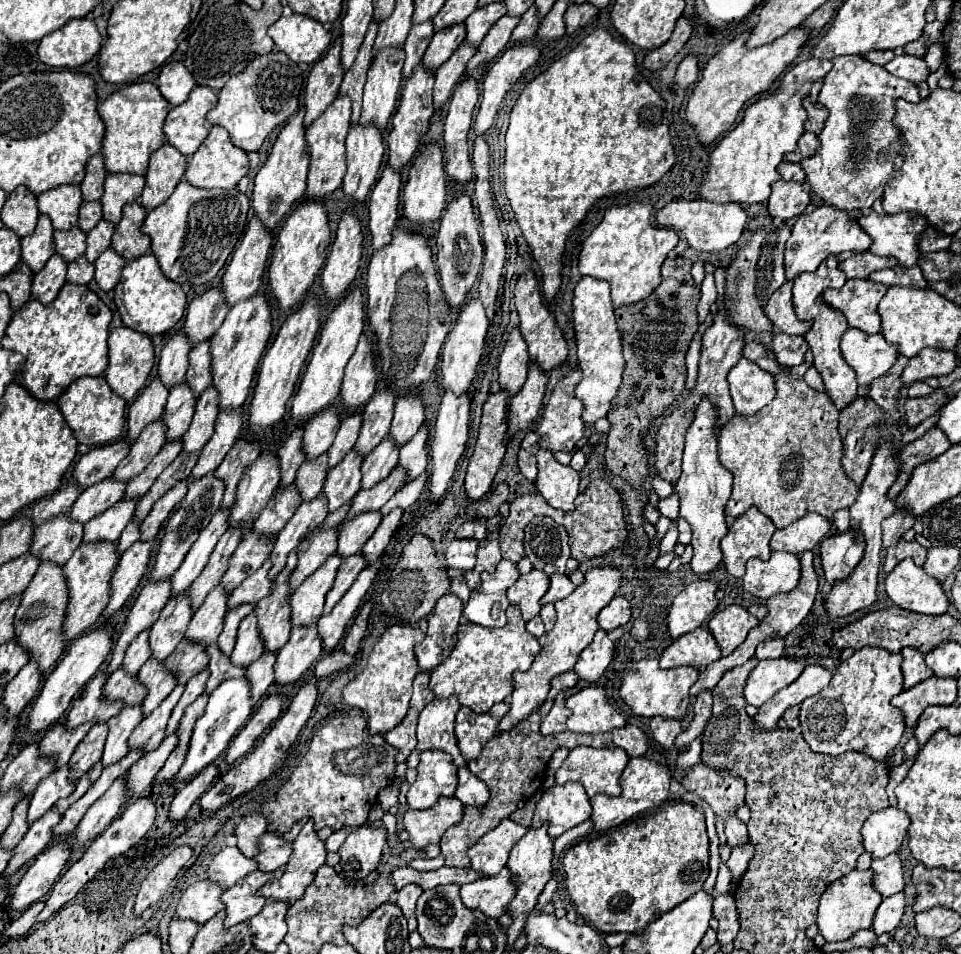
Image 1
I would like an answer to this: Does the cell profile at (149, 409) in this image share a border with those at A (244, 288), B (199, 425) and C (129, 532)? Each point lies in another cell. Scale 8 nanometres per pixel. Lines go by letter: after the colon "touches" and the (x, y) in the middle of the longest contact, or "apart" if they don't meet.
A: apart
B: apart
C: apart

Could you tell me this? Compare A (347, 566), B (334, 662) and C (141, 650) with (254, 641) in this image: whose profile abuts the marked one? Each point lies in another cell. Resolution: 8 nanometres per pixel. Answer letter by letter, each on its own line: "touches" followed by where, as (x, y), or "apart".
A: apart
B: apart
C: apart

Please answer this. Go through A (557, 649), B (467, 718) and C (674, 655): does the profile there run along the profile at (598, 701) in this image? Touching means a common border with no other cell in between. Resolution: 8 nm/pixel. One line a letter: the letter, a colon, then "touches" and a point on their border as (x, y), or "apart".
A: apart
B: apart
C: apart

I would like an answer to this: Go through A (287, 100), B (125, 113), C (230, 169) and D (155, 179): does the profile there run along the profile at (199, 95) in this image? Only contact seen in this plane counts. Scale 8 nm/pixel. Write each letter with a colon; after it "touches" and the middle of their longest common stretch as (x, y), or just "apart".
A: touches (210, 109)
B: touches (163, 124)
C: touches (201, 144)
D: touches (176, 149)

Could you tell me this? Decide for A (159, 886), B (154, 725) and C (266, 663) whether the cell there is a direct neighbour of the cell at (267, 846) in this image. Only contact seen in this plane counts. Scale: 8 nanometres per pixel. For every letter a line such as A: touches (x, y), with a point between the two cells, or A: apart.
A: apart
B: apart
C: apart

